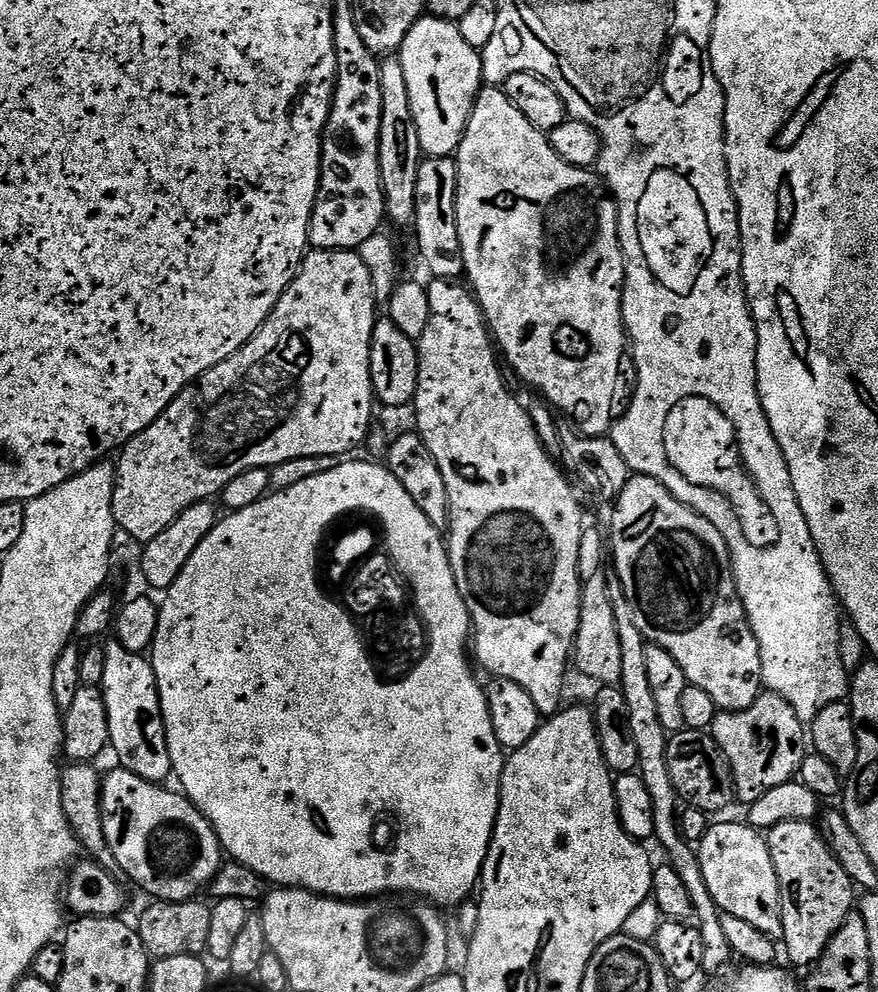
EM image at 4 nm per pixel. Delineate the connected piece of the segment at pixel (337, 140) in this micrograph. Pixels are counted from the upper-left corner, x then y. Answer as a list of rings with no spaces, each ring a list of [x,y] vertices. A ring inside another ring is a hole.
[[[337,7],[332,25],[334,46],[338,58],[336,71],[336,93],[328,115],[326,139],[320,155],[320,189],[312,215],[312,229],[308,231],[308,243],[316,250],[359,250],[362,242],[381,231],[385,223],[384,191],[380,177],[380,131],[382,130],[382,82],[380,60],[362,42],[358,34],[356,16],[351,7]]]

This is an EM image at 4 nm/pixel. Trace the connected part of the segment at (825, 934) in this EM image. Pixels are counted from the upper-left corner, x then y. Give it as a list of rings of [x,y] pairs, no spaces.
[[[782,822],[767,833],[776,873],[780,879],[780,911],[782,913],[782,948],[796,964],[811,966],[830,946],[834,934],[853,915],[857,885],[836,855],[831,843],[815,823]]]

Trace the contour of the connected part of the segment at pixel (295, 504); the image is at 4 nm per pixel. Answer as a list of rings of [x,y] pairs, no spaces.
[[[356,460],[353,464],[341,462],[334,470],[326,470],[326,474],[318,474],[310,478],[301,486],[290,486],[290,490],[281,492],[273,491],[264,499],[254,502],[254,506],[246,506],[246,510],[228,512],[217,524],[210,534],[190,554],[190,562],[178,574],[176,581],[166,590],[168,596],[159,605],[160,617],[158,630],[150,649],[152,669],[158,682],[158,694],[162,706],[162,718],[166,730],[166,742],[170,746],[170,762],[175,779],[180,779],[179,787],[183,795],[191,800],[199,812],[210,822],[215,830],[216,837],[220,839],[223,851],[228,852],[237,864],[245,864],[254,870],[261,878],[267,880],[269,885],[281,888],[305,888],[308,892],[317,892],[319,896],[331,896],[338,900],[367,901],[369,898],[380,898],[385,894],[415,894],[420,898],[427,898],[431,903],[441,909],[455,909],[463,904],[477,891],[478,881],[484,871],[484,859],[492,841],[492,831],[496,829],[496,819],[500,809],[500,783],[504,773],[505,749],[500,747],[498,738],[494,734],[494,726],[490,722],[488,709],[488,693],[483,683],[476,681],[472,673],[473,665],[470,663],[470,633],[472,632],[472,615],[468,613],[466,602],[454,582],[454,570],[450,566],[448,546],[441,529],[435,528],[418,510],[414,498],[402,490],[402,482],[394,478],[383,463],[363,464]]]

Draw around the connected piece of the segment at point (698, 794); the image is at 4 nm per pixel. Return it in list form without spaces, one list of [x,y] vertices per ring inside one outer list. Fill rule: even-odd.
[[[684,730],[673,735],[668,753],[669,772],[679,795],[700,811],[713,814],[734,800],[732,767],[718,742],[704,730]]]

